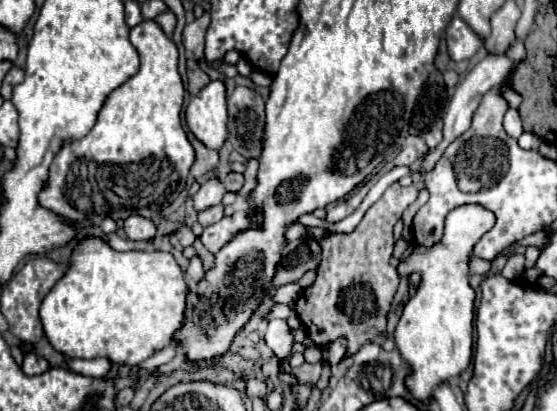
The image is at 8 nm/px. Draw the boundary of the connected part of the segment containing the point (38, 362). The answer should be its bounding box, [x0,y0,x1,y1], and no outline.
[23,352,49,376]

